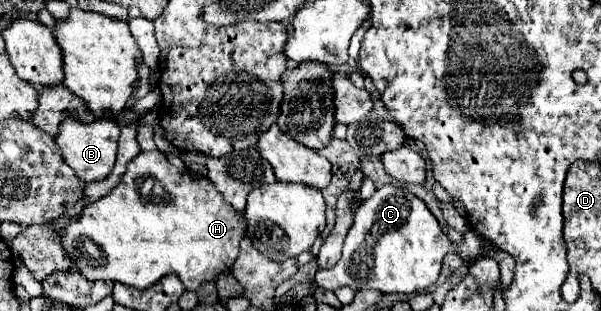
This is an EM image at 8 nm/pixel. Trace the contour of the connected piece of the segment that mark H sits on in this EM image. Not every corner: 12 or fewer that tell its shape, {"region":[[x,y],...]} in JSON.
{"region":[[142,151],[66,227],[86,279],[198,291],[244,213]]}

